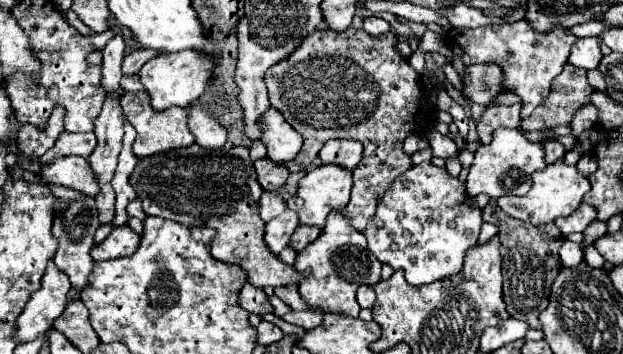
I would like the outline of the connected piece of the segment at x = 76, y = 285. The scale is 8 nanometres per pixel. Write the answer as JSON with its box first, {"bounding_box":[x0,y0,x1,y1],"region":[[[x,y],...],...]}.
{"bounding_box":[50,185,100,291],"region":[[[50,185],[52,193],[56,195],[56,213],[54,213],[54,225],[52,235],[58,239],[58,251],[54,257],[54,265],[68,275],[72,289],[84,291],[88,287],[88,275],[92,273],[94,259],[90,257],[90,249],[94,247],[94,233],[100,227],[100,219],[96,213],[94,197],[88,197],[84,193],[78,193],[74,189],[54,187]]]}

